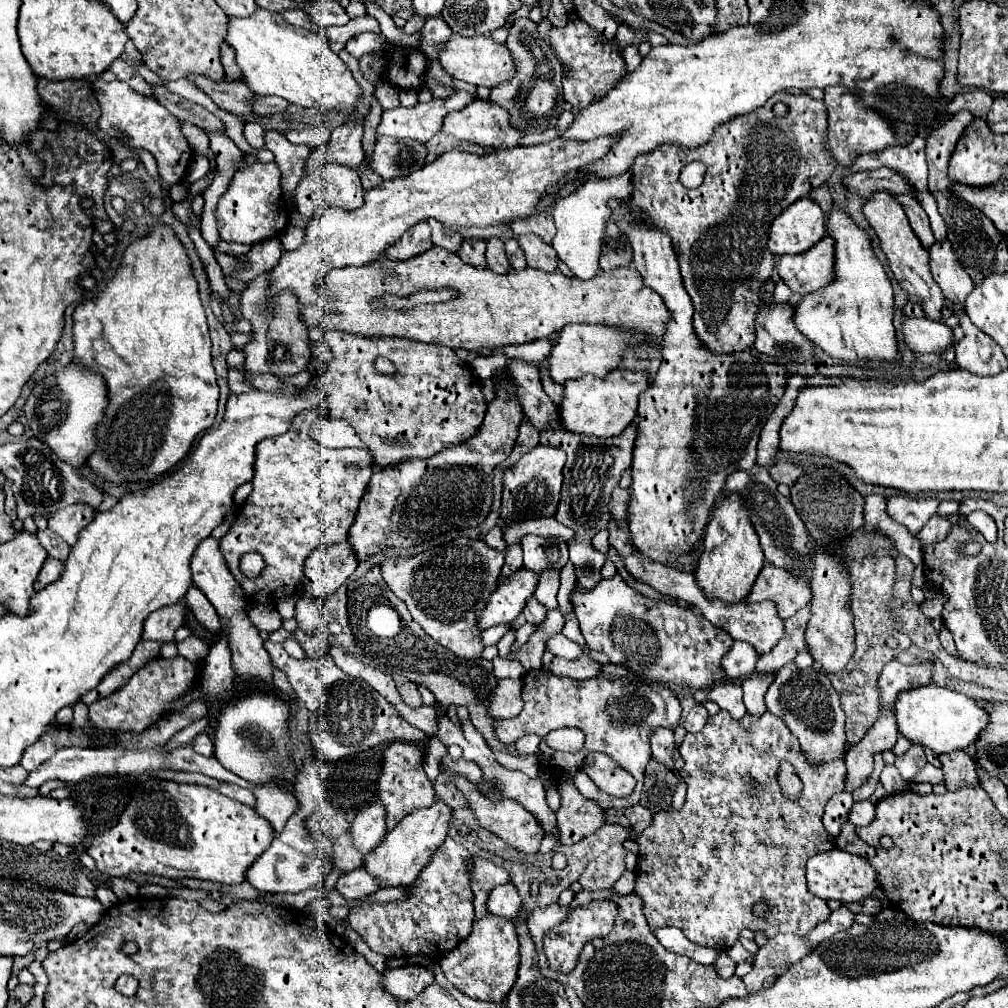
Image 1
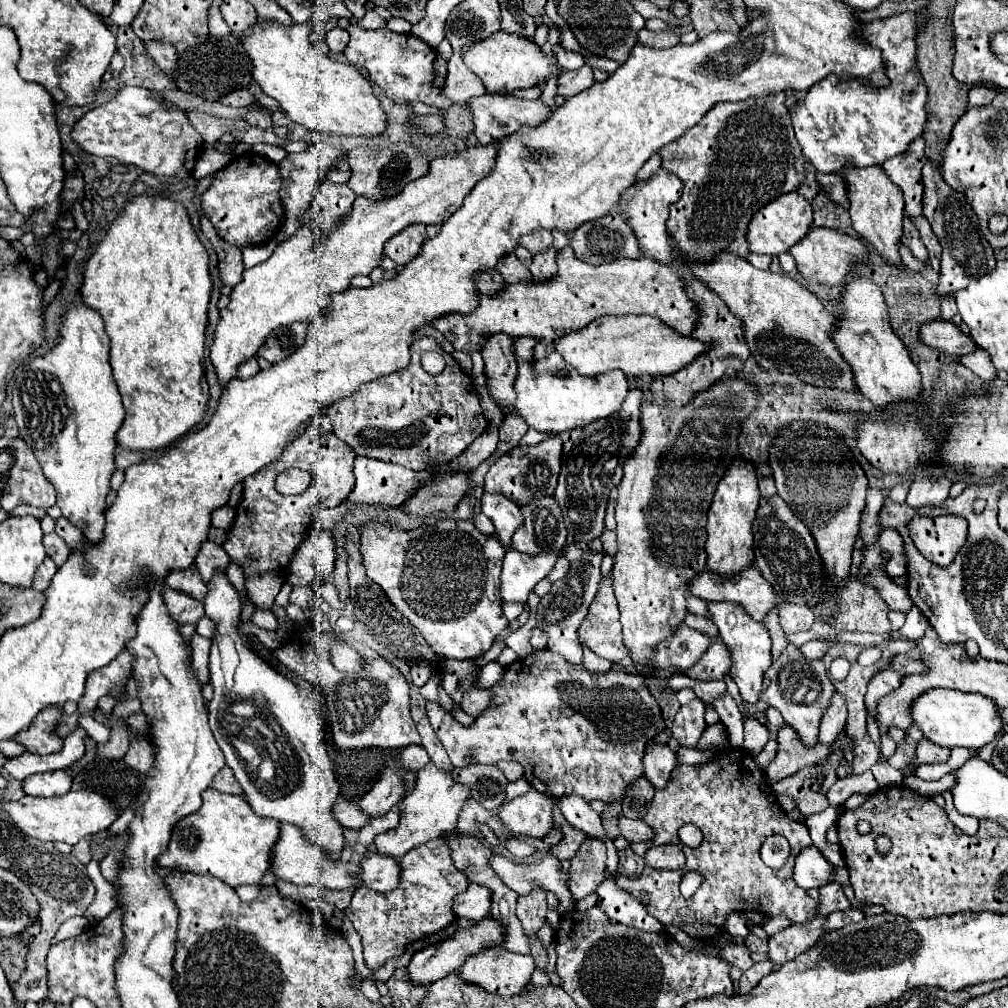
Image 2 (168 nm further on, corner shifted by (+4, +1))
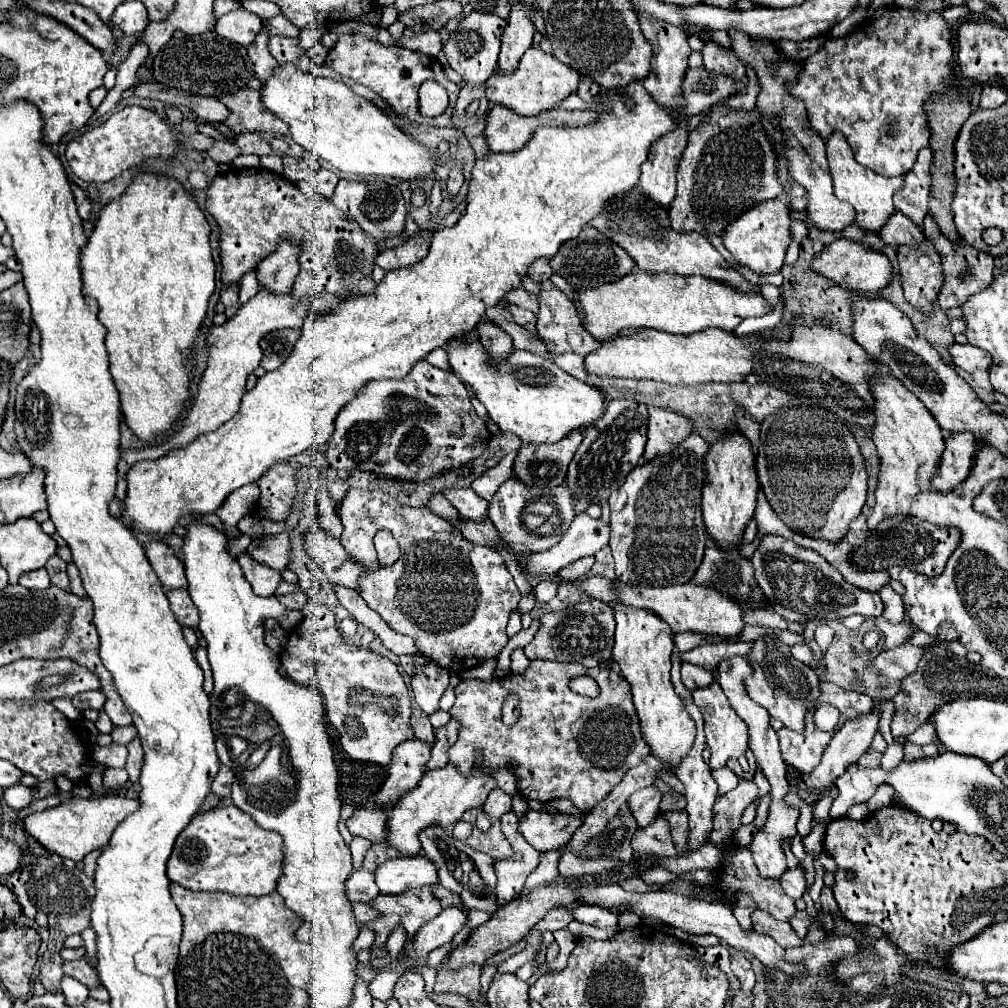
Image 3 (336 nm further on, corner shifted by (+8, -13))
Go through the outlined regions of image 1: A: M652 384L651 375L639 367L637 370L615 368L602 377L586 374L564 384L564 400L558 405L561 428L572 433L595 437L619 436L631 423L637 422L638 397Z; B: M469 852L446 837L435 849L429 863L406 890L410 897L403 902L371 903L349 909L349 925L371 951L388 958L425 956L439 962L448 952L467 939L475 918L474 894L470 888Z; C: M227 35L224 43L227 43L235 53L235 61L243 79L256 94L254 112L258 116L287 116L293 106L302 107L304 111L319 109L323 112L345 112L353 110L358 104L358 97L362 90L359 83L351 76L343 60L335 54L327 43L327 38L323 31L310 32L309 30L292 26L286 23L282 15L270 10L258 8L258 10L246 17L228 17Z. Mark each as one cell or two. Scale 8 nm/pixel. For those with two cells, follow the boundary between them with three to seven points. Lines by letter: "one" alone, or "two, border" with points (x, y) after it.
A: one
B: one
C: two, border (257, 96), (274, 94), (283, 97), (293, 105)

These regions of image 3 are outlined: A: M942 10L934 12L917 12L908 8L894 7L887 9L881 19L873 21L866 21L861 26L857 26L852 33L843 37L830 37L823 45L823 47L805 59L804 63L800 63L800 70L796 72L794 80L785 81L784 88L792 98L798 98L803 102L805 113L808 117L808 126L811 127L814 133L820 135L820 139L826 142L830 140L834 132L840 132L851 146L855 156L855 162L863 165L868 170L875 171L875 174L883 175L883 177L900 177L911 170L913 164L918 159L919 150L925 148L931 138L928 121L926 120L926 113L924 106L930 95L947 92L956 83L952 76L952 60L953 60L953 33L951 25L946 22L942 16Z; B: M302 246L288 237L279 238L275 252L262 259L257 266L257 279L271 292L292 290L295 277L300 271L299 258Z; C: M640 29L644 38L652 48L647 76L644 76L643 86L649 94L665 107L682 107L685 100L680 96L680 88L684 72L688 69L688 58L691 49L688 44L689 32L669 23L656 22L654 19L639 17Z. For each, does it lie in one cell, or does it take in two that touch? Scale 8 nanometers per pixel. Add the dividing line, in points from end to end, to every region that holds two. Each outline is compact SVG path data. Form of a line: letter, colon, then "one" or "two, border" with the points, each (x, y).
A: one
B: one
C: one

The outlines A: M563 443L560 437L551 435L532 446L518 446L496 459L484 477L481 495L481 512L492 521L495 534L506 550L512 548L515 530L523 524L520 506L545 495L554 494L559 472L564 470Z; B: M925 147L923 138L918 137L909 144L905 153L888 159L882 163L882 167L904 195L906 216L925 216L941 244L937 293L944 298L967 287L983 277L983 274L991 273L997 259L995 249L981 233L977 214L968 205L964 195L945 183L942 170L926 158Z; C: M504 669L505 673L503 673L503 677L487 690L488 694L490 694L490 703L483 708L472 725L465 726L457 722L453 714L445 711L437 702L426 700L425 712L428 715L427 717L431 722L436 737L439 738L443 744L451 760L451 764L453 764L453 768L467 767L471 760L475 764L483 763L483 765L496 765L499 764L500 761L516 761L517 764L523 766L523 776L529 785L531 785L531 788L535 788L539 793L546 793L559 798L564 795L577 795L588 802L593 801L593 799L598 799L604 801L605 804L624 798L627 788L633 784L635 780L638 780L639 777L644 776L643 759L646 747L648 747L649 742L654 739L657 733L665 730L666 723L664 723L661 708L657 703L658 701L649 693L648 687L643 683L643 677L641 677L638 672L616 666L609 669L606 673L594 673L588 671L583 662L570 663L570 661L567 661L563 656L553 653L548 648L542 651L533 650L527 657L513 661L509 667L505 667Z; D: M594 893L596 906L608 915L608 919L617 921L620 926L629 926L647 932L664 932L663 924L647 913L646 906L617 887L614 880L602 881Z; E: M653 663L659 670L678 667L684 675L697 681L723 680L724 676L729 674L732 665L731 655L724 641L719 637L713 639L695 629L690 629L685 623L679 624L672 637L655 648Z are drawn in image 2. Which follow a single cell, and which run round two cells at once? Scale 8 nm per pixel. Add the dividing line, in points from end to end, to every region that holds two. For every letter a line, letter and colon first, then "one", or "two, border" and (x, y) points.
A: two, border (484, 490), (500, 492), (520, 505)
B: two, border (927, 159), (921, 170), (923, 186), (921, 200), (922, 215)
C: one
D: one
E: two, border (714, 639), (698, 661), (684, 672)

